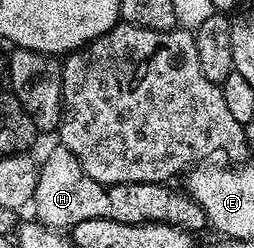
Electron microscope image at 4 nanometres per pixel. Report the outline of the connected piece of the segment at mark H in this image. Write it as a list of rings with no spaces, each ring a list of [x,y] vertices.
[[[57,145],[55,149],[45,156],[44,162],[39,163],[34,197],[35,217],[52,230],[68,232],[82,224],[82,220],[118,220],[118,224],[161,222],[189,232],[197,232],[209,225],[206,212],[187,192],[179,194],[171,190],[171,185],[159,182],[127,182],[107,186],[98,180],[90,180],[82,164],[78,164],[76,157],[65,146]]]

